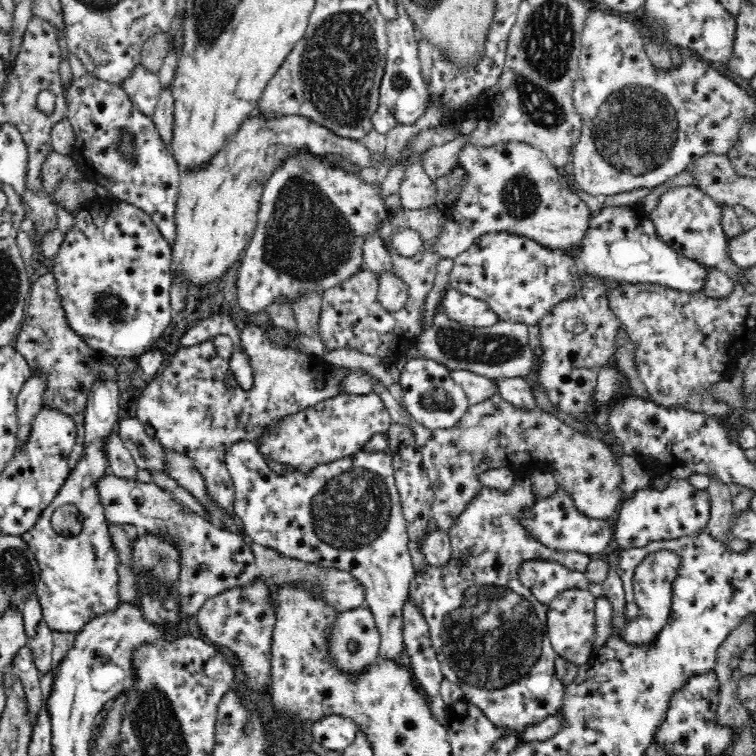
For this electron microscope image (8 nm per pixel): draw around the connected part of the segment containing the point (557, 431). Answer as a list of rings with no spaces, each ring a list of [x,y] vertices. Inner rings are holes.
[[[500,393],[470,405],[464,416],[460,418],[460,422],[457,422],[451,429],[430,430],[418,425],[413,419],[412,423],[414,423],[415,441],[422,453],[422,463],[428,471],[433,490],[431,518],[434,518],[438,526],[446,532],[457,515],[468,506],[472,497],[475,497],[475,494],[484,487],[477,479],[479,472],[508,464],[510,460],[526,462],[526,456],[532,456],[534,460],[546,458],[546,462],[550,465],[548,468],[550,467],[554,471],[557,485],[562,485],[574,497],[576,507],[583,514],[590,515],[592,518],[610,518],[618,510],[620,500],[624,498],[622,457],[616,456],[608,444],[601,439],[573,429],[558,417],[540,408],[538,410],[516,408],[513,404],[506,402]]]

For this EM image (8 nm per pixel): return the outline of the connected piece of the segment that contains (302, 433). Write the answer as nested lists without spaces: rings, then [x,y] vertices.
[[[344,392],[320,402],[319,405],[284,418],[278,430],[275,431],[277,433],[267,435],[258,449],[264,456],[290,462],[296,468],[307,471],[317,462],[330,462],[332,459],[360,451],[361,446],[372,434],[387,433],[392,423],[390,412],[378,393],[350,394]]]

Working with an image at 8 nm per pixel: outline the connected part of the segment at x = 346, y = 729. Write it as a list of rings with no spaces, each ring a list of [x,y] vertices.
[[[338,714],[322,716],[310,729],[313,740],[334,753],[342,753],[356,738],[356,723]]]

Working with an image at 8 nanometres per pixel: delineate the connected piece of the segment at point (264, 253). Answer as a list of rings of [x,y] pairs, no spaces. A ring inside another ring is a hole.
[[[300,151],[299,153],[288,155],[272,171],[272,174],[266,180],[262,196],[259,202],[257,212],[257,226],[254,236],[248,247],[243,250],[240,266],[238,266],[238,278],[236,278],[236,288],[238,289],[237,309],[239,311],[257,312],[264,317],[264,311],[270,309],[273,305],[288,305],[292,308],[297,301],[304,299],[309,293],[324,292],[340,286],[342,282],[347,282],[352,277],[365,270],[365,245],[369,237],[379,237],[382,222],[388,221],[390,215],[388,209],[384,207],[384,195],[382,194],[382,182],[370,182],[366,175],[362,178],[359,172],[350,172],[348,168],[342,168],[342,165],[336,165],[324,156],[314,154],[312,151]]]

